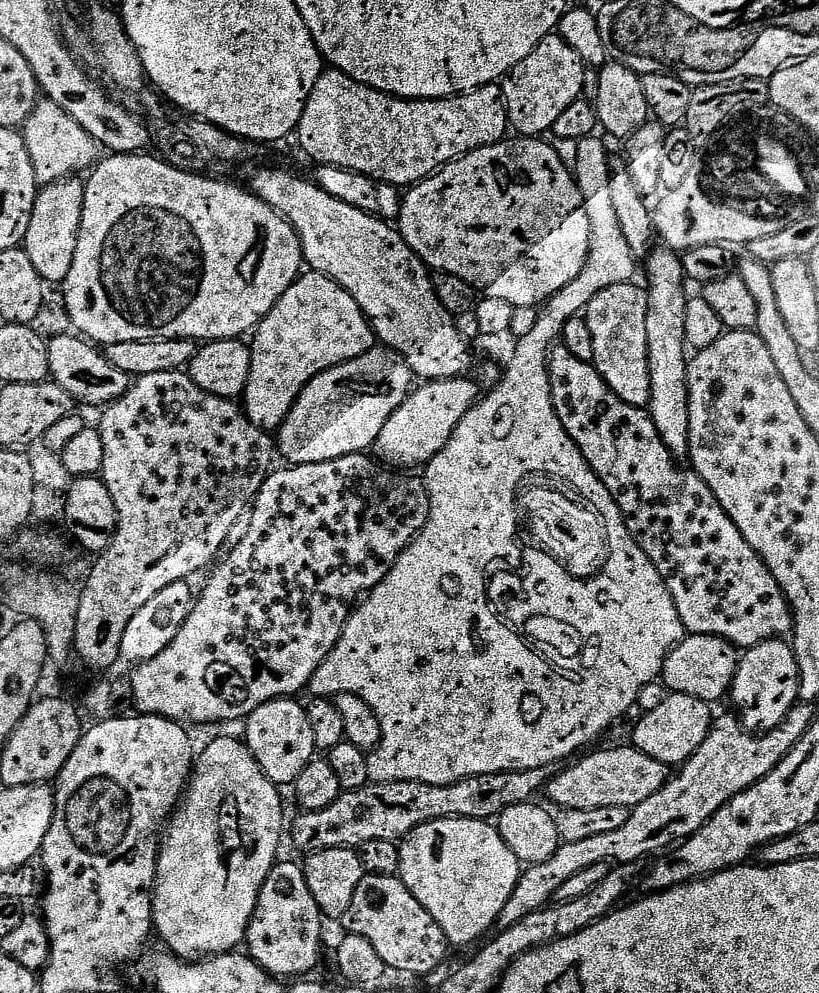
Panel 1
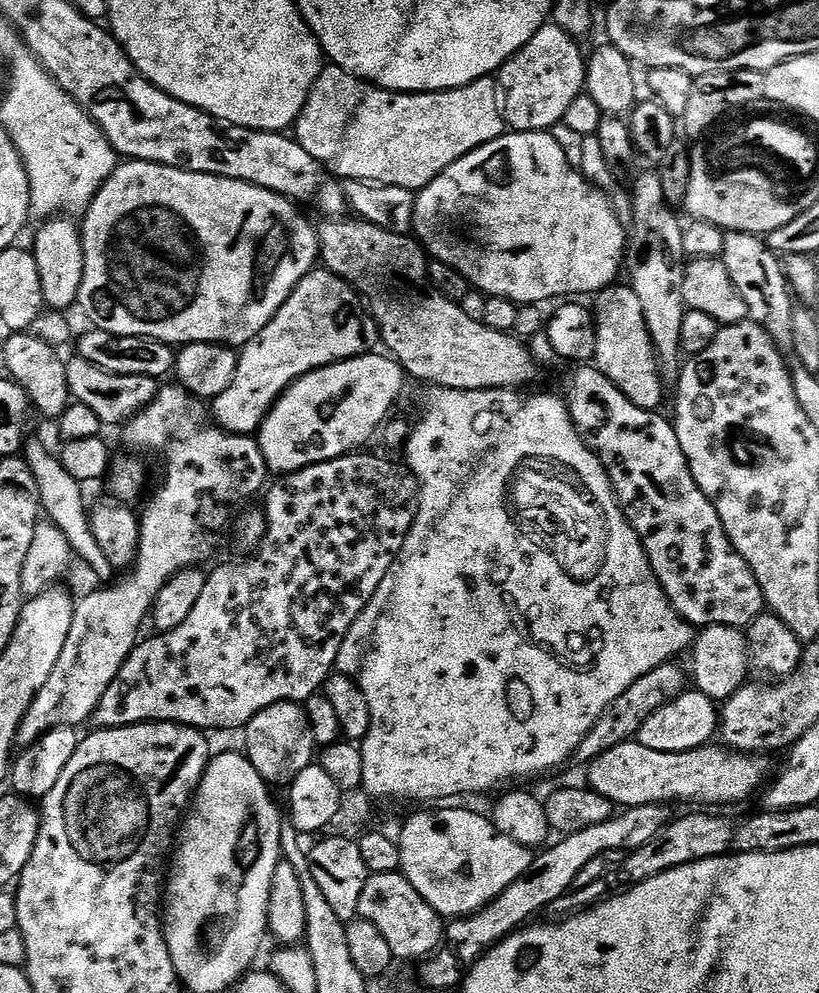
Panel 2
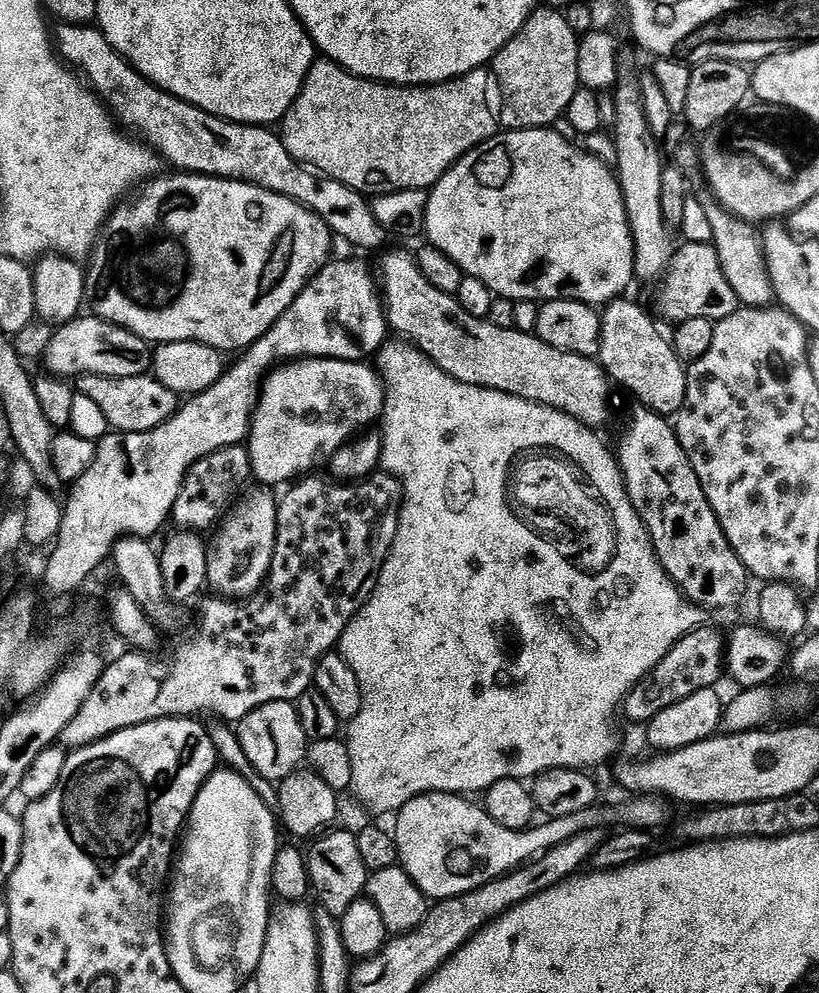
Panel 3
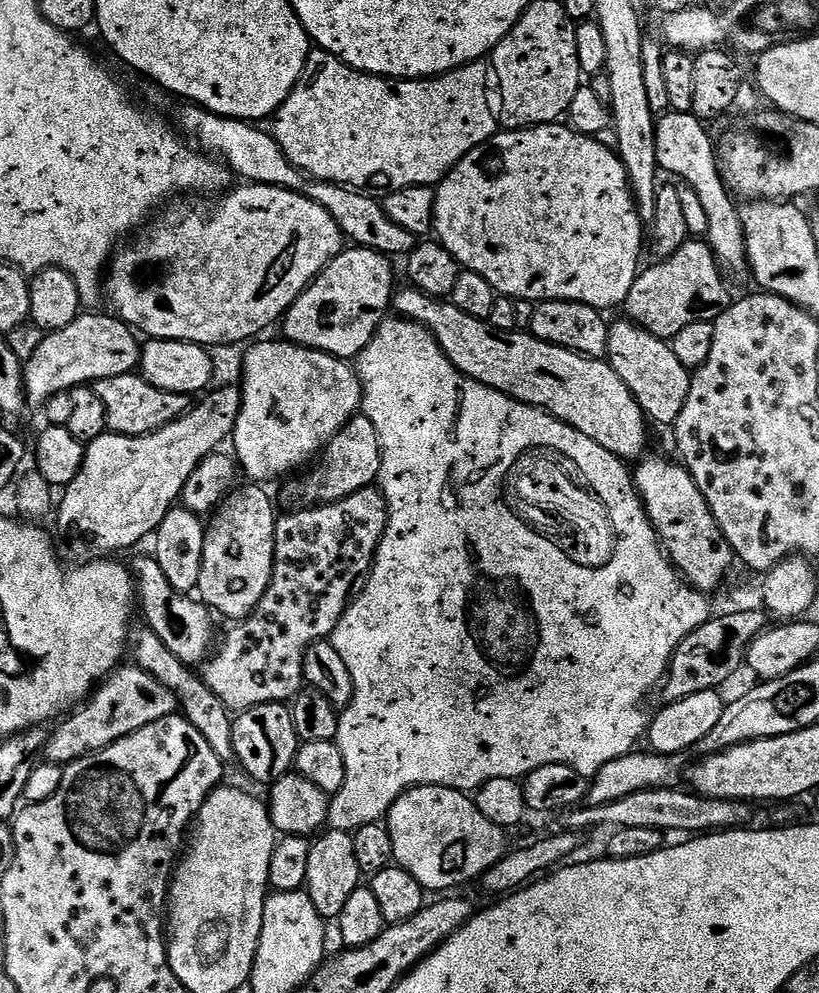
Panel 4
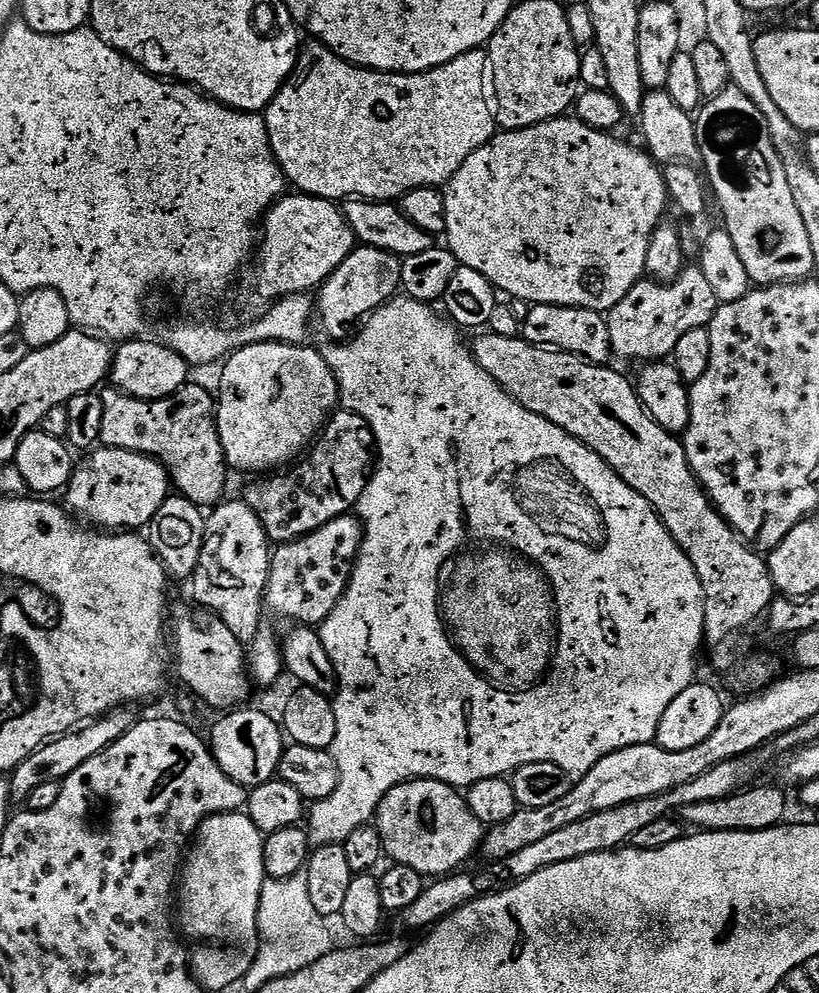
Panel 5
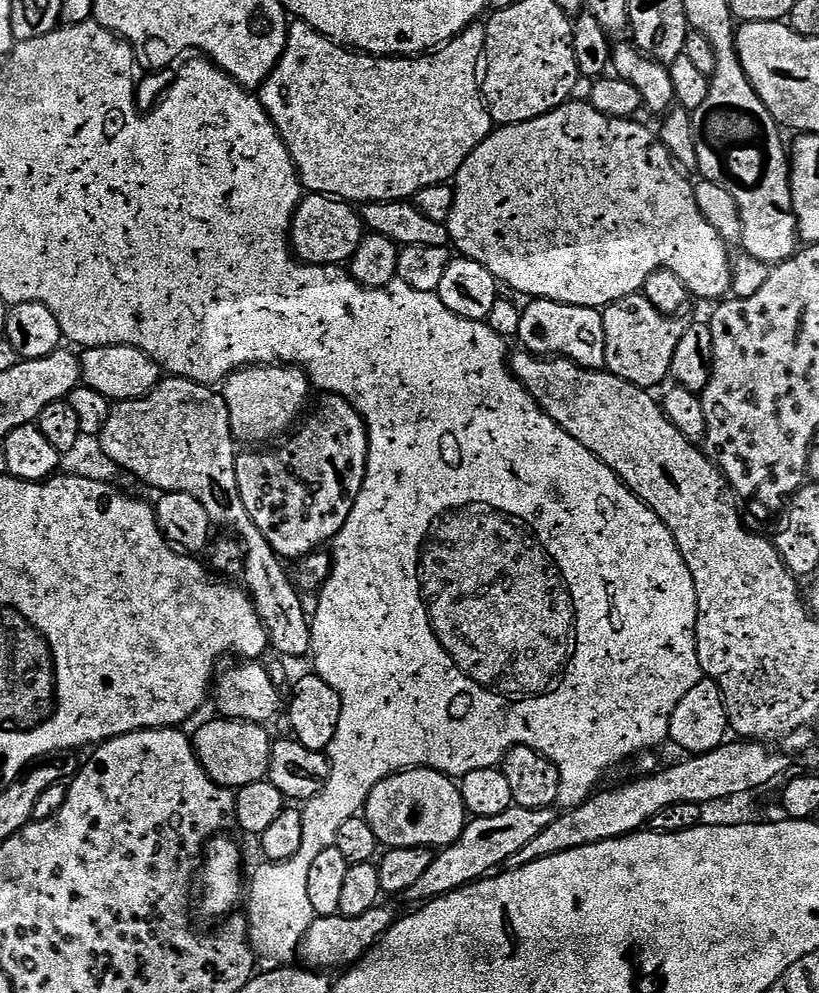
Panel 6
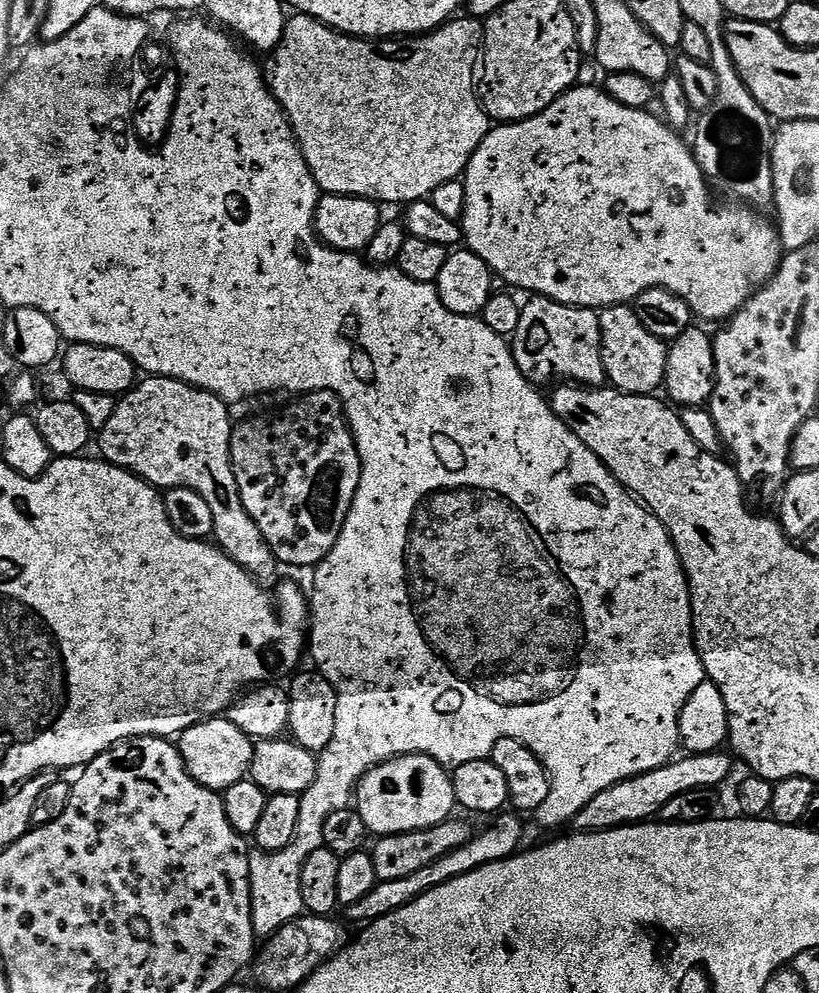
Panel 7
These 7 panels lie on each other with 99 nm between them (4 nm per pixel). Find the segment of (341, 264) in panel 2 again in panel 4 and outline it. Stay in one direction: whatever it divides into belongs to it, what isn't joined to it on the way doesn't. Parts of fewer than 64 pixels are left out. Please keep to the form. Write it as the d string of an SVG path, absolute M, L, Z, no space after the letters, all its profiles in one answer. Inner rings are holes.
M411 286L402 288L392 297L392 308L400 311L397 313L403 319L412 320L415 324L421 324L423 328L428 329L434 339L440 343L446 358L450 358L452 366L462 375L504 392L515 400L521 400L532 408L541 408L542 411L549 412L551 416L566 422L574 430L586 434L586 438L594 438L594 442L598 442L600 448L608 451L609 456L629 462L628 460L635 461L645 455L649 421L638 406L634 394L630 394L626 382L618 378L618 374L609 366L607 359L592 360L588 356L580 356L577 352L542 342L527 331L500 332L487 320L470 318L470 314L462 314L462 310L455 308L451 302L427 296L425 292L419 292Z

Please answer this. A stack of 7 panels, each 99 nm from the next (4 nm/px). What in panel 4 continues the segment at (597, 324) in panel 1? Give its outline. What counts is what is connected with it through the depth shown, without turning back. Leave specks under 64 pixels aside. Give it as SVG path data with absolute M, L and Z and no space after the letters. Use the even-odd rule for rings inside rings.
M627 318L619 319L613 319L608 330L606 359L609 366L626 382L630 394L634 394L638 406L653 425L675 425L678 414L682 414L682 406L686 406L684 379L690 375L690 369L678 362L669 341L660 340Z

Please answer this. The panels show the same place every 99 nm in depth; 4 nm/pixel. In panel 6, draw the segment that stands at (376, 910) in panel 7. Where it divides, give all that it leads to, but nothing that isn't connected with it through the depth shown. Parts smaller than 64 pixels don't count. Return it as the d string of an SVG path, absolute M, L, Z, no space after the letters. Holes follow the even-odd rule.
M513 806L507 808L502 814L469 819L465 823L464 833L450 847L441 848L433 855L426 874L422 874L422 878L418 878L414 886L410 886L402 893L403 899L427 902L450 894L467 884L483 880L485 876L507 865L508 860L522 850L522 846L528 845L533 838L538 838L538 834L542 834L542 830L546 830L546 826L554 822L557 814L555 807L517 808Z

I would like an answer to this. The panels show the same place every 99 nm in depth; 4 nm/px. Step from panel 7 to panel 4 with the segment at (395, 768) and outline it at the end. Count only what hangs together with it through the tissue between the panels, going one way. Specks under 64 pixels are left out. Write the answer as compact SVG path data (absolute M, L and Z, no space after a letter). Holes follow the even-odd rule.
M420 784L417 788L409 788L394 801L386 817L393 861L405 868L429 893L440 892L436 894L456 890L459 884L480 880L485 875L478 868L478 854L458 852L458 848L450 846L478 846L478 840L494 825L482 810L478 810L471 795L441 784Z

